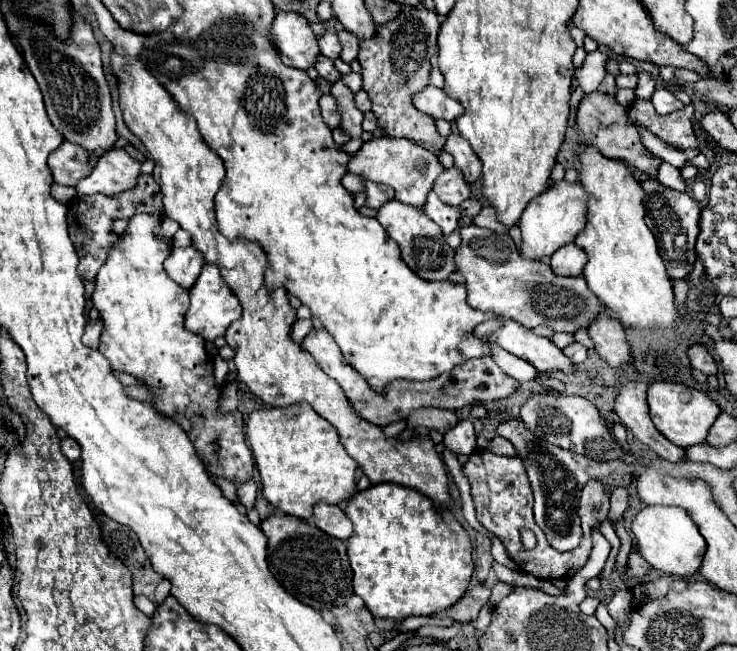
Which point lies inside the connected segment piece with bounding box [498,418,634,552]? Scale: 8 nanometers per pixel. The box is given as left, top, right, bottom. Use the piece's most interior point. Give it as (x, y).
(557, 476)

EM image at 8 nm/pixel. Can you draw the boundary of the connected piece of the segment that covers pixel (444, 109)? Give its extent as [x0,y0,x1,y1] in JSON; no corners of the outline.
[412,86,464,122]

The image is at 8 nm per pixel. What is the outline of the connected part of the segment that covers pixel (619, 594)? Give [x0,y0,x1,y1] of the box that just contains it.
[608,588,634,624]

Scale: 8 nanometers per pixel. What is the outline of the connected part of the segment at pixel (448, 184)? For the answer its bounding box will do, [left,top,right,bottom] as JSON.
[434,168,470,206]

